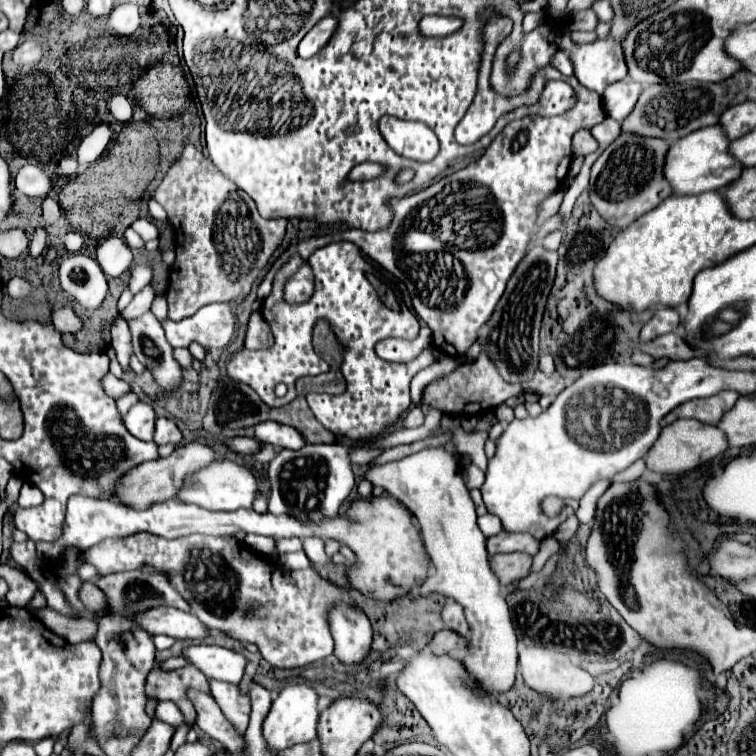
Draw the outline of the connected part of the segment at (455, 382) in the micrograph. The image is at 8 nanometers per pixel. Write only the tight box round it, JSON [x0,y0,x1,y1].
[425,354,513,414]

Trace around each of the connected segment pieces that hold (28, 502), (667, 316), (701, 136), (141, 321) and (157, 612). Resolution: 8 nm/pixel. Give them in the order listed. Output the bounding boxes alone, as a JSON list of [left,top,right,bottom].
[[19,482,45,508],[639,306,681,342],[665,126,745,194],[127,312,181,390],[137,606,213,640]]

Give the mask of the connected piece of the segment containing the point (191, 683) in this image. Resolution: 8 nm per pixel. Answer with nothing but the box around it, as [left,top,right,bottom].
[145,666,209,752]

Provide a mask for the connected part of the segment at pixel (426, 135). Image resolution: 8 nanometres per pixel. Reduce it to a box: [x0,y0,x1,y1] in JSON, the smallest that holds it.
[379,116,439,162]

